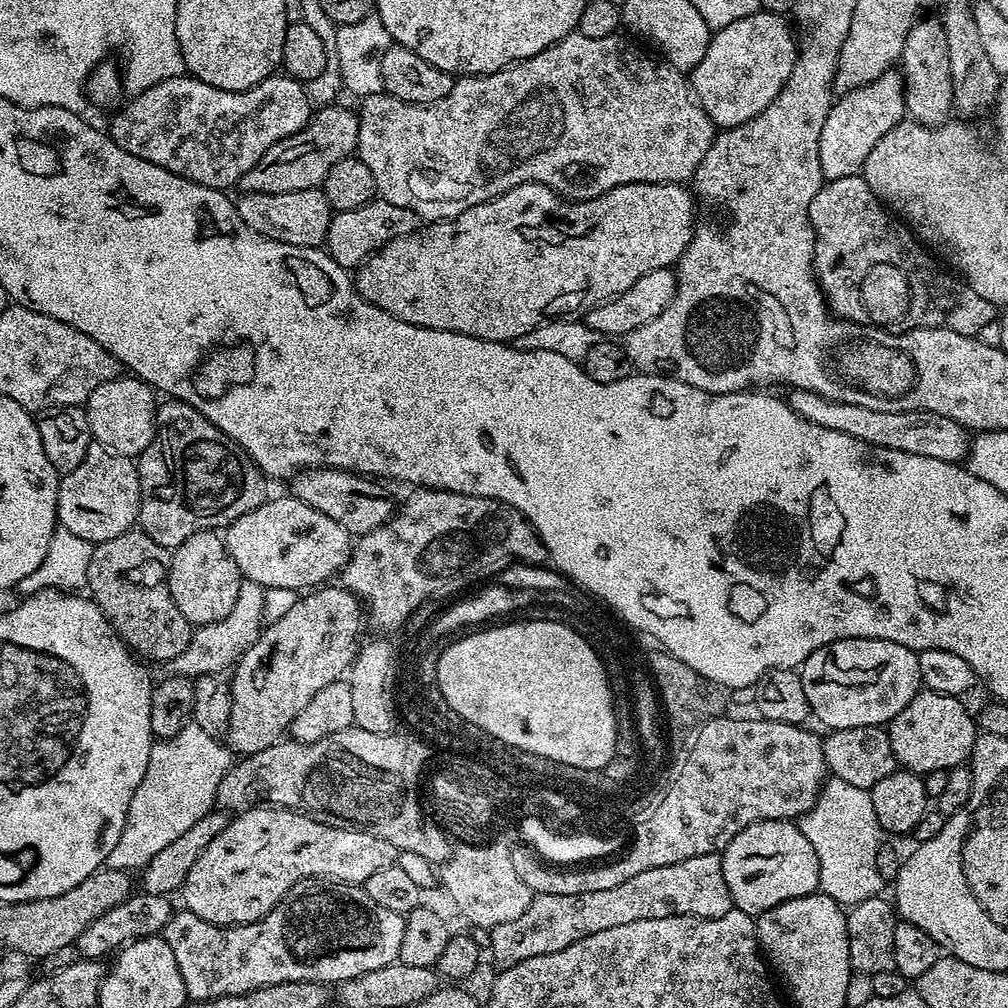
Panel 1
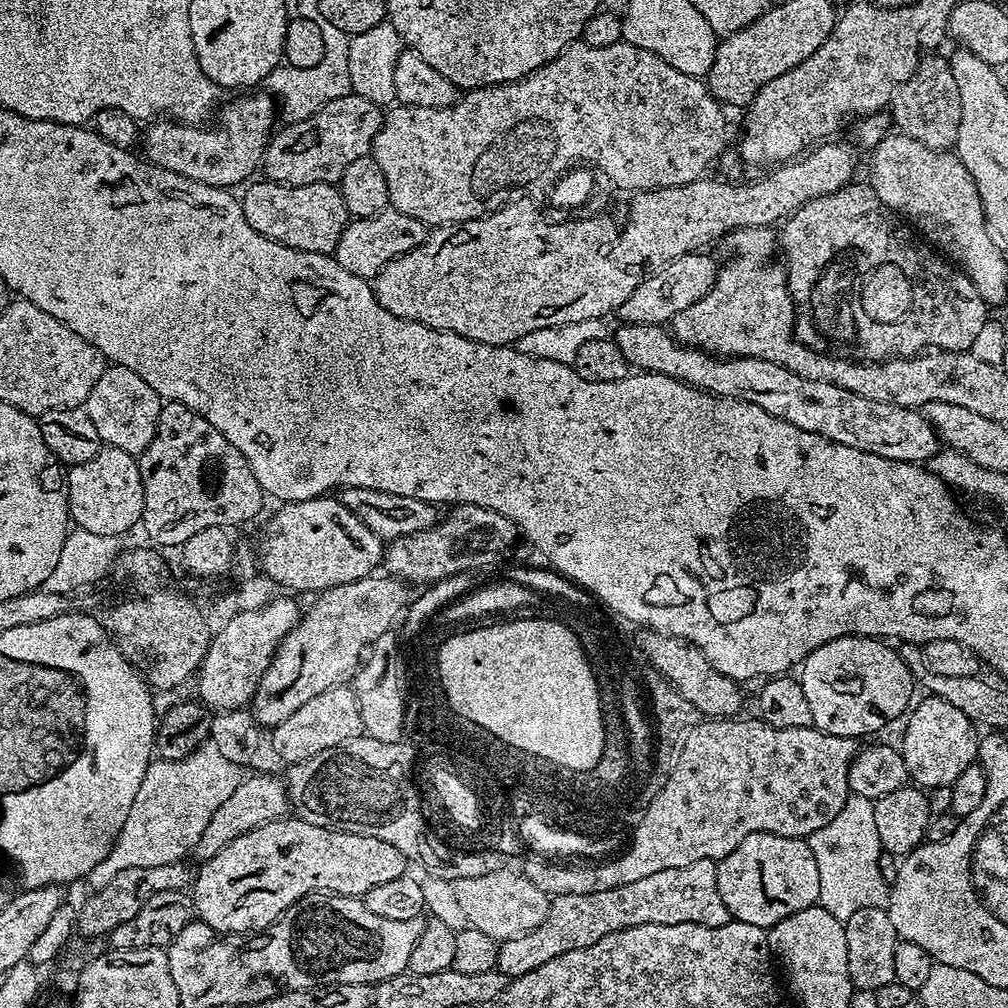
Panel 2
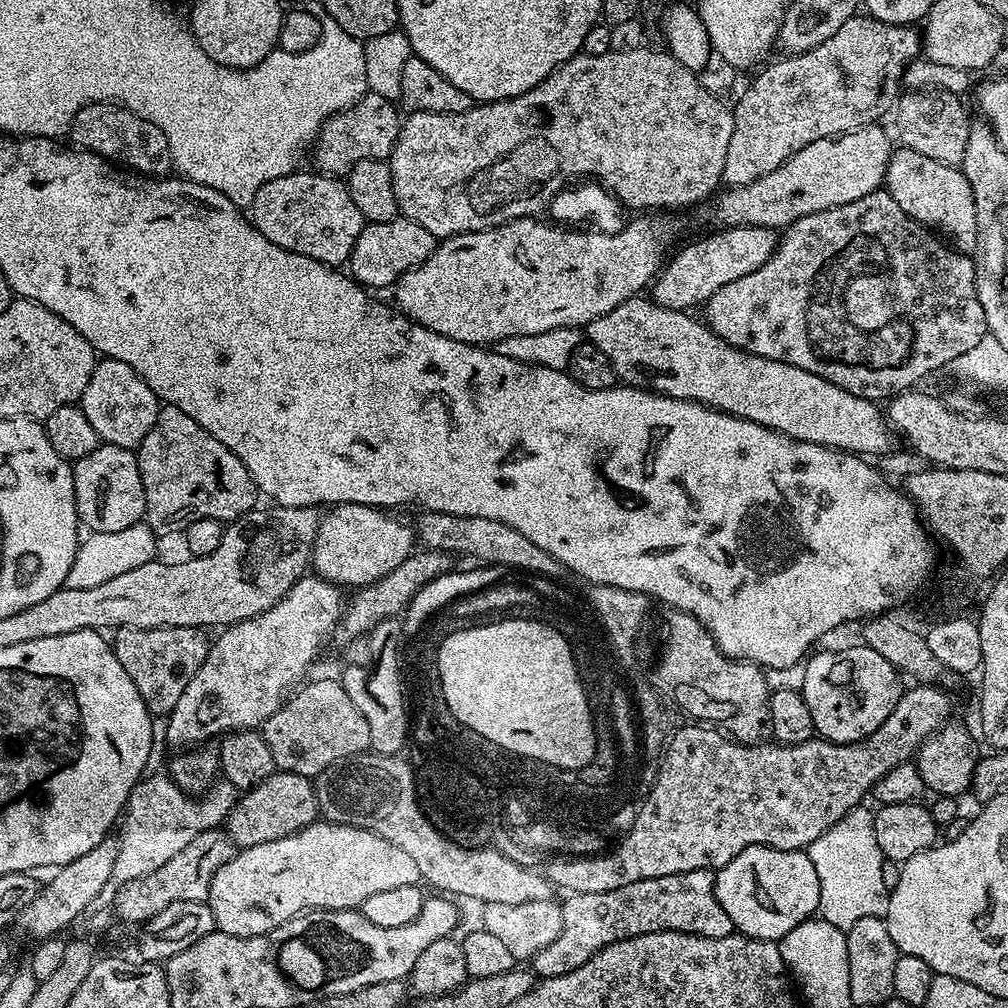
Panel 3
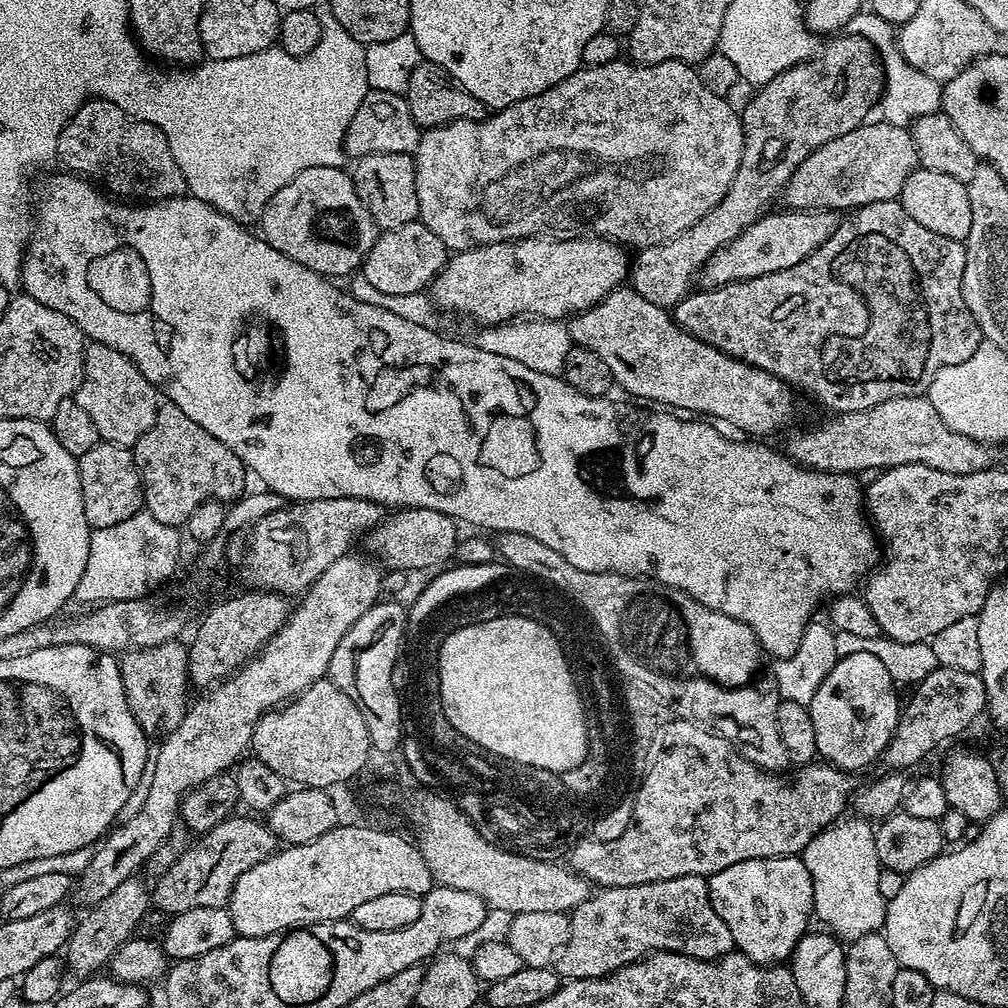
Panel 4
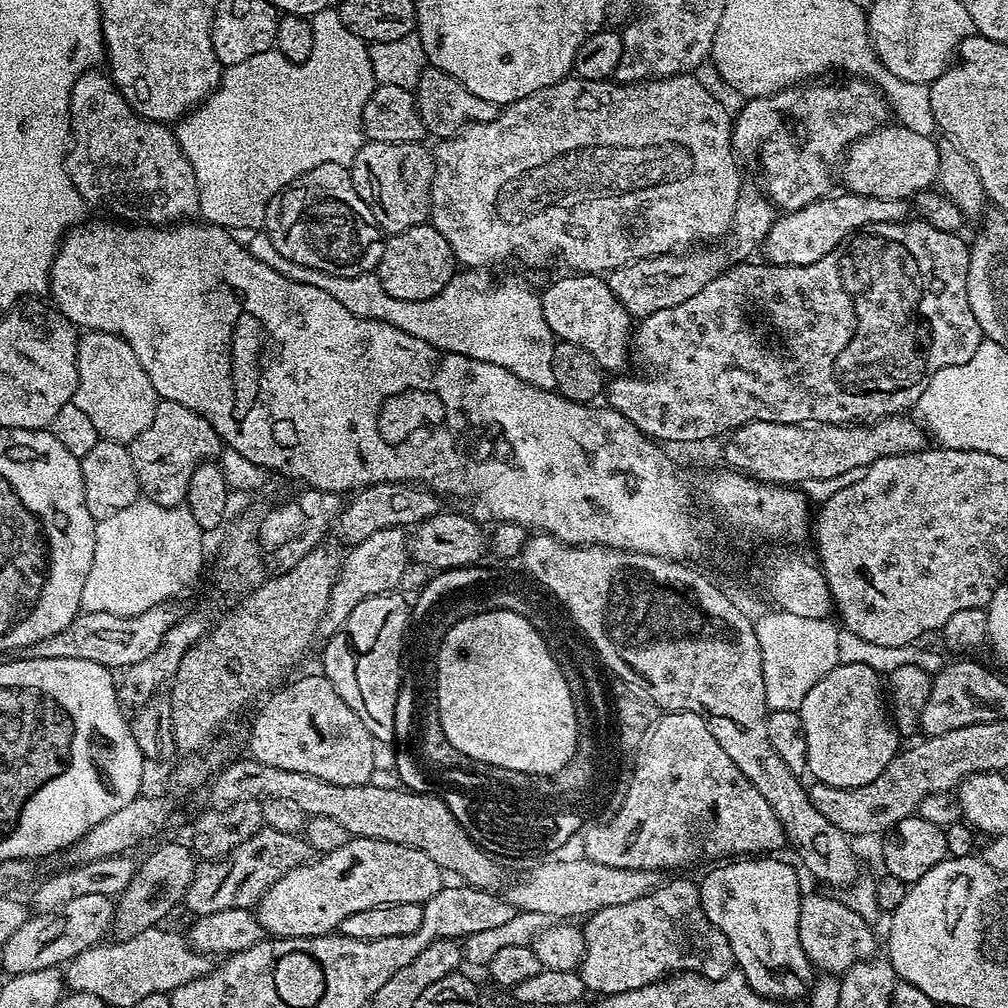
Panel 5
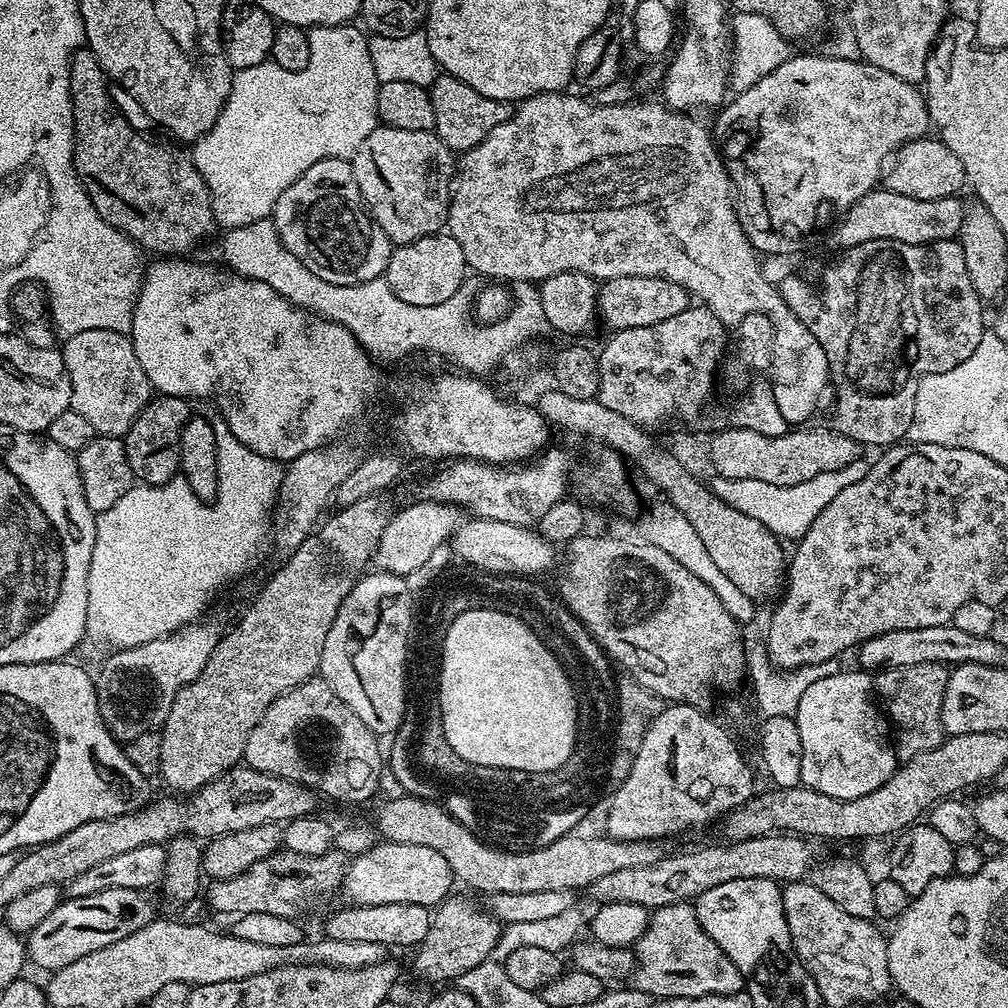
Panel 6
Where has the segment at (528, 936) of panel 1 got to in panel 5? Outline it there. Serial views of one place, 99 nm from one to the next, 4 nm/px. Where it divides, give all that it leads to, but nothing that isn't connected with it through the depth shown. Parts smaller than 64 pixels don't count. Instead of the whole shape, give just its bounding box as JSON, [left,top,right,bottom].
[579,880,736,997]

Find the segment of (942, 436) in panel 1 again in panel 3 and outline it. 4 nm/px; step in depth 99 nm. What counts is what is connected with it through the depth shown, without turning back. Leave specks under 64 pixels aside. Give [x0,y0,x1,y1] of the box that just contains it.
[586,295,897,458]

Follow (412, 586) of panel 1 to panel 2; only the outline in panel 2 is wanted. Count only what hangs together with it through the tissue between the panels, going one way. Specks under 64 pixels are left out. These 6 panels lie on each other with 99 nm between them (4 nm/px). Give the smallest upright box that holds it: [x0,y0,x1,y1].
[382,504,518,586]

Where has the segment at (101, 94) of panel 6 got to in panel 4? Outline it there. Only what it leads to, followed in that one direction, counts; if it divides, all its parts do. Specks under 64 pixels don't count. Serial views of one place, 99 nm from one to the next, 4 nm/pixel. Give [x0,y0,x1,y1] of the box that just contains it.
[55,98,186,202]

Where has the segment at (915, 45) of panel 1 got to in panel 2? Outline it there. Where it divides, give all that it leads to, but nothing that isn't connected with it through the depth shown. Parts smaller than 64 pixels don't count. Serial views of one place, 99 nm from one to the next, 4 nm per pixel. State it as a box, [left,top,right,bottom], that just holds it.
[890,54,962,150]

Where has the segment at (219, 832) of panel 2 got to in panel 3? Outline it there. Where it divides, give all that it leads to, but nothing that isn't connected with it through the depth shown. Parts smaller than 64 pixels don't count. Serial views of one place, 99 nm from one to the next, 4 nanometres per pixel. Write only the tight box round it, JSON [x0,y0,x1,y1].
[226,771,318,849]

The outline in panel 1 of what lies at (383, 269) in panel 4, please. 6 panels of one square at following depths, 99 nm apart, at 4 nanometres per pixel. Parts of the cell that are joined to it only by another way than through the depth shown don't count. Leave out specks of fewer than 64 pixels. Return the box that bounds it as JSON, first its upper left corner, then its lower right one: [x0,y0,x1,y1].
[326,198,421,270]

